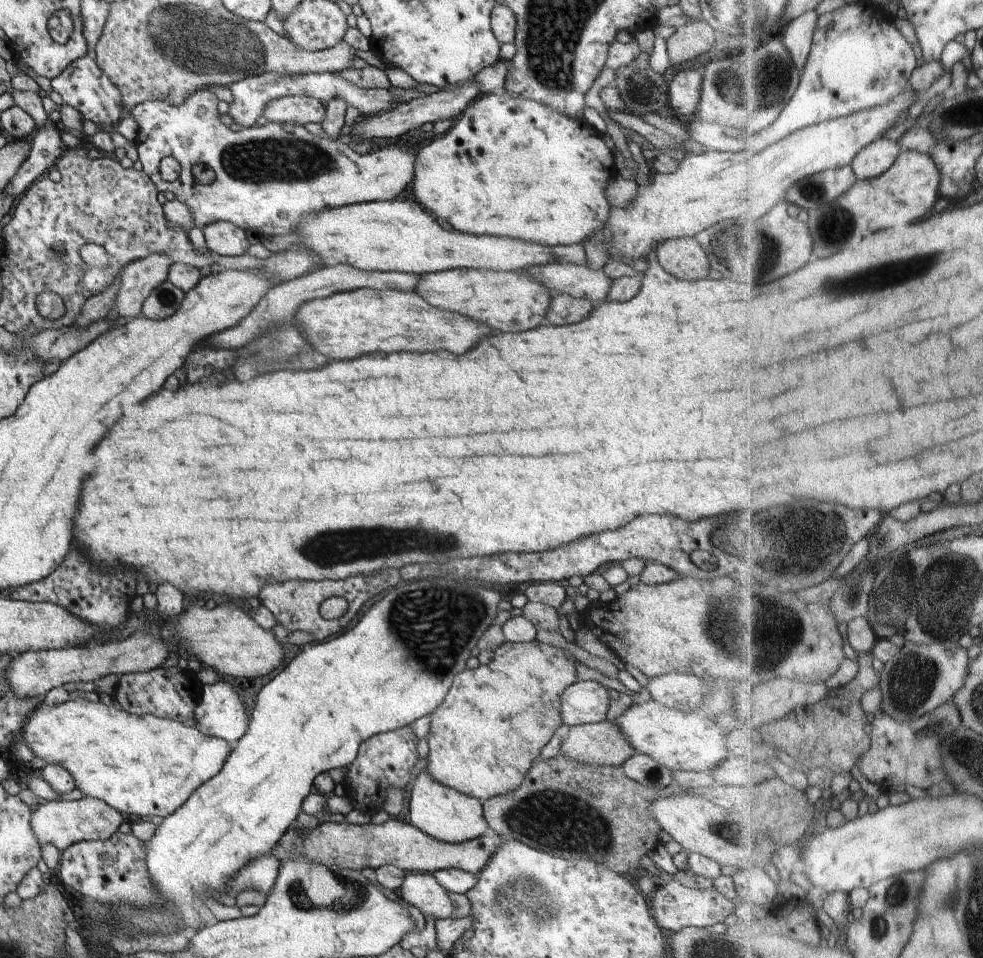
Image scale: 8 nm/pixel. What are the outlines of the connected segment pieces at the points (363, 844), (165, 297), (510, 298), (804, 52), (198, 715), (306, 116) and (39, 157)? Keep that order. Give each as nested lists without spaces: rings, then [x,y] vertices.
[[[392,817],[381,825],[355,825],[352,823],[321,822],[316,828],[304,829],[290,825],[282,838],[274,845],[272,855],[282,862],[292,860],[295,850],[300,850],[306,860],[322,863],[324,866],[342,870],[361,871],[370,866],[394,865],[407,872],[430,873],[439,869],[456,867],[472,874],[478,874],[486,866],[491,854],[498,848],[502,838],[496,833],[487,833],[469,841],[447,843],[432,838],[412,823],[406,824]]]
[[[166,280],[146,297],[141,314],[154,320],[170,318],[176,314],[184,297],[185,292],[182,289]]]
[[[453,268],[419,275],[416,291],[428,304],[484,323],[492,332],[522,332],[542,324],[552,293],[520,272]]]
[[[812,10],[806,12],[804,16],[794,19],[783,30],[784,41],[789,46],[794,60],[797,61],[801,69],[805,70],[814,50],[815,34],[820,18],[822,18],[820,12]]]
[[[220,680],[212,685],[203,685],[200,700],[195,708],[196,728],[202,734],[218,737],[228,742],[240,740],[244,736],[249,723],[244,704],[240,688],[235,688]]]
[[[287,96],[266,103],[263,121],[290,122],[305,125],[308,122],[321,122],[325,119],[323,103],[311,96]]]
[[[52,122],[39,127],[30,138],[31,149],[26,157],[26,162],[18,169],[13,179],[7,184],[9,194],[14,198],[21,196],[34,180],[38,179],[40,172],[46,172],[46,168],[52,169],[54,160],[60,156],[62,146],[61,134]]]

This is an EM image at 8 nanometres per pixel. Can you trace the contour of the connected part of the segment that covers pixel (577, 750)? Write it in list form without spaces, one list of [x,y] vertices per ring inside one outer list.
[[[616,720],[574,725],[562,742],[562,754],[566,758],[596,764],[621,767],[637,751],[622,736]]]

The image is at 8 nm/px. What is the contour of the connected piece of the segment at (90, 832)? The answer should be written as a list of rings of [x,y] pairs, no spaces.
[[[86,795],[75,801],[48,801],[39,804],[35,810],[31,810],[30,820],[39,845],[42,847],[48,842],[61,851],[80,841],[110,838],[122,823],[122,815],[115,808],[109,807],[103,800]]]

